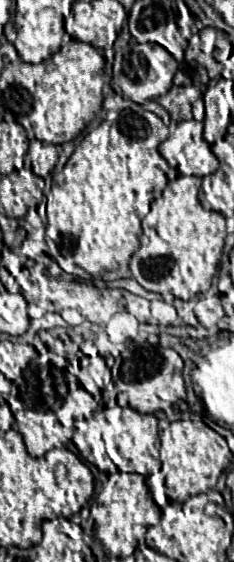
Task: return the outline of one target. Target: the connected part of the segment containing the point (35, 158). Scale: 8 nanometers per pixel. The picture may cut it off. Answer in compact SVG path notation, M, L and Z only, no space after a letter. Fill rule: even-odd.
M32 141L24 157L24 167L31 169L38 177L50 175L58 161L58 149L54 145Z

